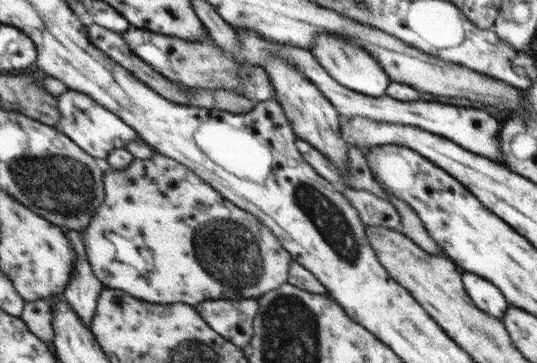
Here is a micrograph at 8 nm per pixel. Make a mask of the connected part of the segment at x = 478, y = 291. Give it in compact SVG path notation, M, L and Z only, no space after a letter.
M462 272L462 282L468 298L472 299L476 307L499 321L502 319L508 305L504 295L495 284L468 272Z

